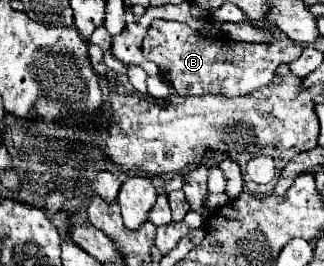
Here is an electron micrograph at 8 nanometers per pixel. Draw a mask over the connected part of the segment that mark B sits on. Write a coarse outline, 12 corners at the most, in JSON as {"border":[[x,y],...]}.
{"border":[[152,21],[144,59],[178,95],[246,97],[302,47]]}

